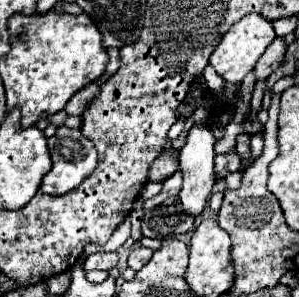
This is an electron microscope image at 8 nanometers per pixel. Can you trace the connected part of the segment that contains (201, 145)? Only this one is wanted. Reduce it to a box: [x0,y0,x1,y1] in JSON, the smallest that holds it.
[180,125,214,217]

